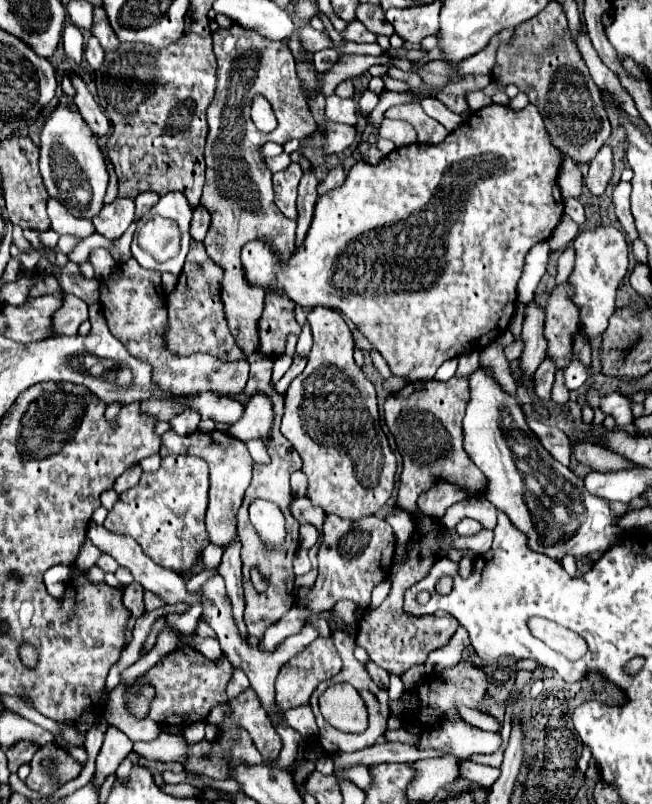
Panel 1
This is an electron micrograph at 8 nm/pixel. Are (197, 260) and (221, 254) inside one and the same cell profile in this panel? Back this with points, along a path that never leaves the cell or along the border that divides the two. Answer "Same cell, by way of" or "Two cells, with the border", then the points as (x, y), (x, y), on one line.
Two cells, with the border (203, 242), (208, 256), (218, 266), (221, 266), (224, 271), (221, 295), (222, 302), (225, 304), (226, 320), (233, 334)

